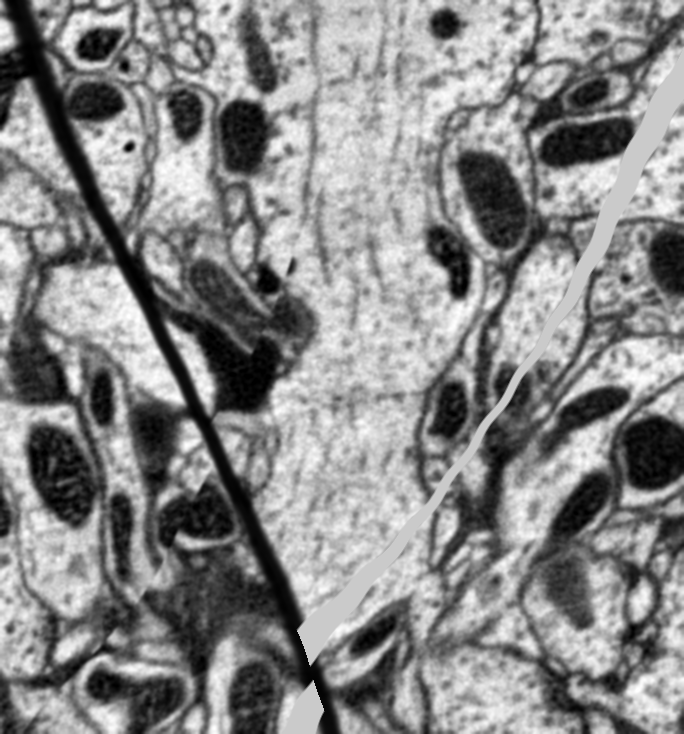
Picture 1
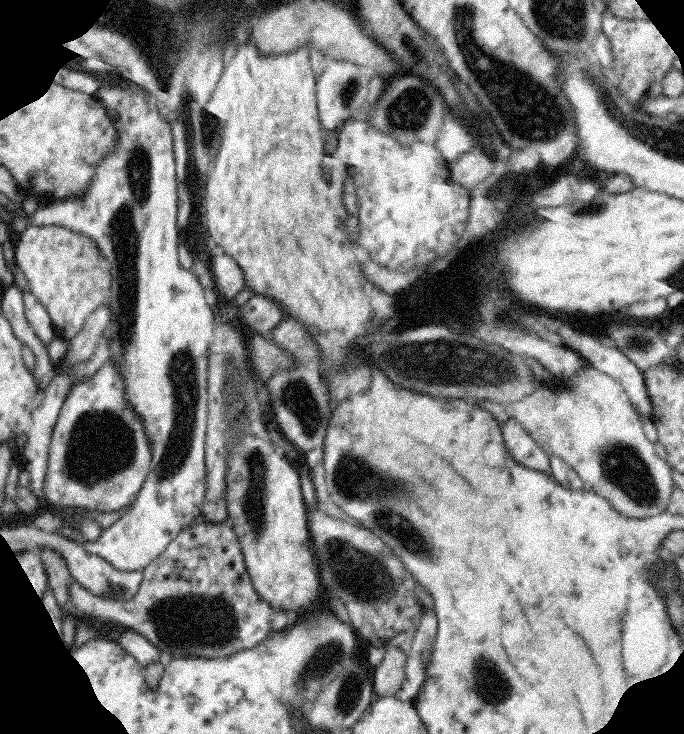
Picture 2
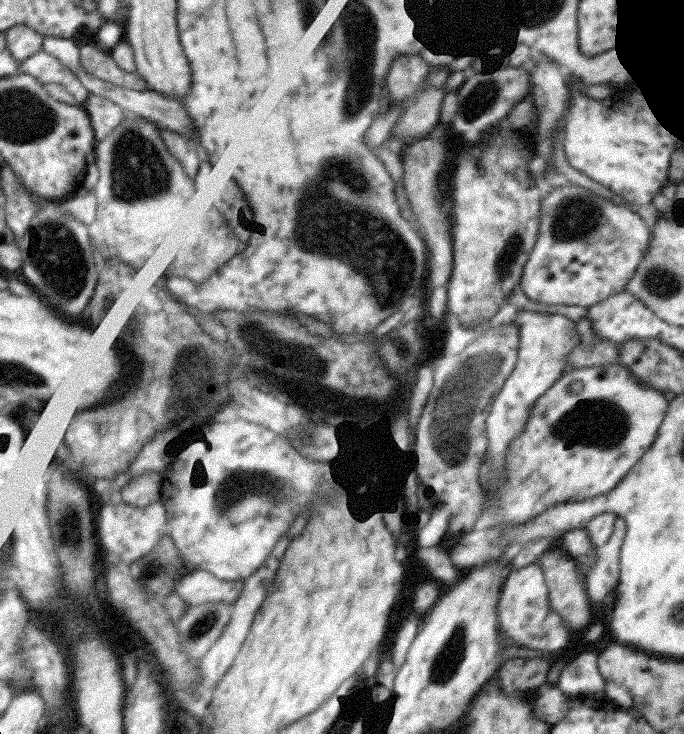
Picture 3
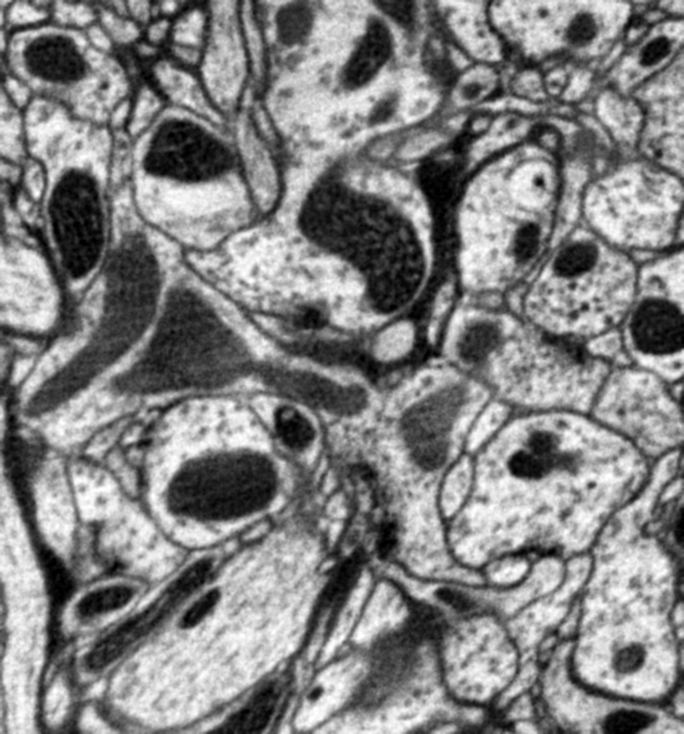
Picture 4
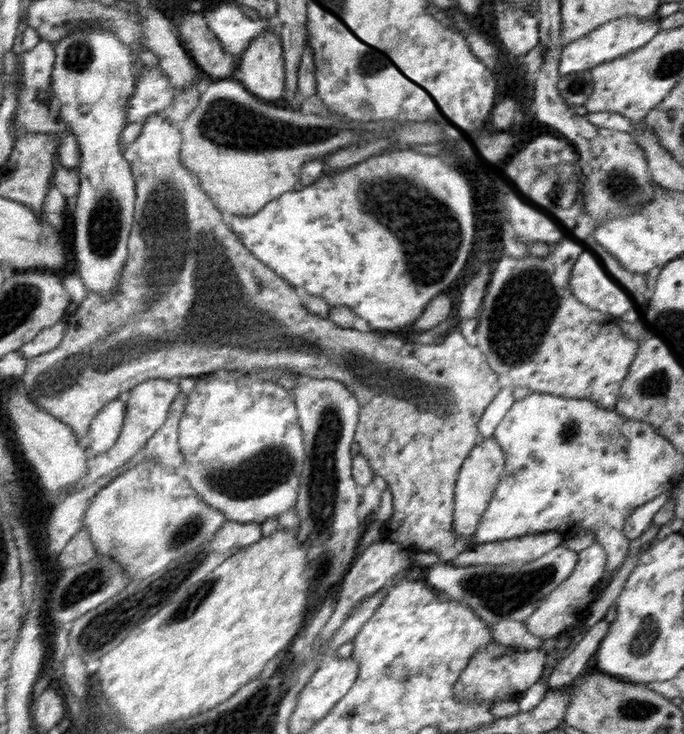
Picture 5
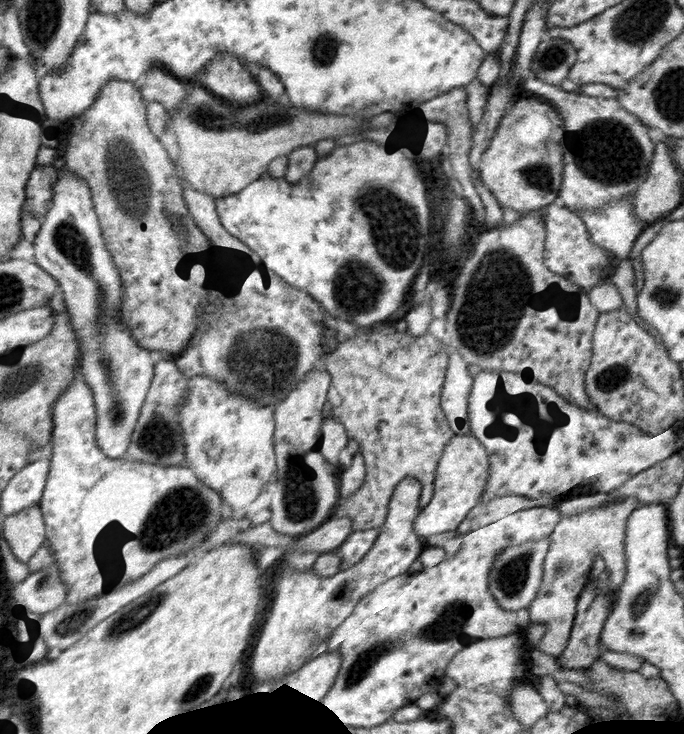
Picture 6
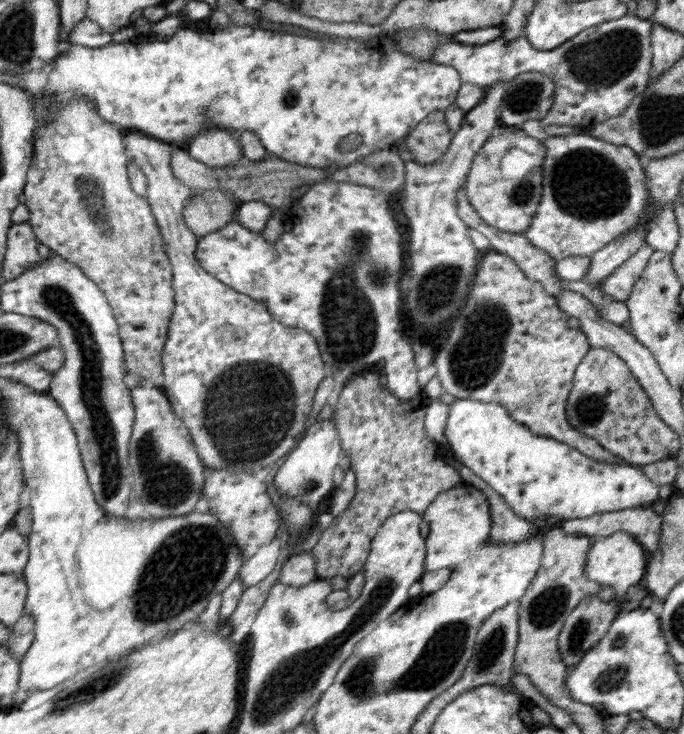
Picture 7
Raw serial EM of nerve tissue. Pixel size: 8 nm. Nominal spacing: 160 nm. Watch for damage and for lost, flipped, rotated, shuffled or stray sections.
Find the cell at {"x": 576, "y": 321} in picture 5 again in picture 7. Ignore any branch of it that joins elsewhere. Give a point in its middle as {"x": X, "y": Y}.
{"x": 511, "y": 344}

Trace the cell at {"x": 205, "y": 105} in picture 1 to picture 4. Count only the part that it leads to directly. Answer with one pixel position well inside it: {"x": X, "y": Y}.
{"x": 186, "y": 177}

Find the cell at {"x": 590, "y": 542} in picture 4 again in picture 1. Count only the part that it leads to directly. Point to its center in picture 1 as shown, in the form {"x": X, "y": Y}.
{"x": 664, "y": 447}

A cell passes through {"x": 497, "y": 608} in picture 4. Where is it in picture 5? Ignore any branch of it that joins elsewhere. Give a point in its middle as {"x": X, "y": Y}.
{"x": 512, "y": 593}

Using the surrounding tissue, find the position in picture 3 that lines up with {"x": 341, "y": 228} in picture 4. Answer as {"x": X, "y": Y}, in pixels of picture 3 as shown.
{"x": 324, "y": 235}

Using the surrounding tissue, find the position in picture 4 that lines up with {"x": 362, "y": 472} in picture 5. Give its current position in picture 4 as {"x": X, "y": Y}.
{"x": 337, "y": 494}

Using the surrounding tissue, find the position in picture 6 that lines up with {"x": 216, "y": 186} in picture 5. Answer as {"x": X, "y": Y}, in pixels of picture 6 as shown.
{"x": 190, "y": 173}

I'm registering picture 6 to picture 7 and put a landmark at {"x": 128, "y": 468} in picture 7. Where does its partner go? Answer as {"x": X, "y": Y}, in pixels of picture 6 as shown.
{"x": 135, "y": 422}

